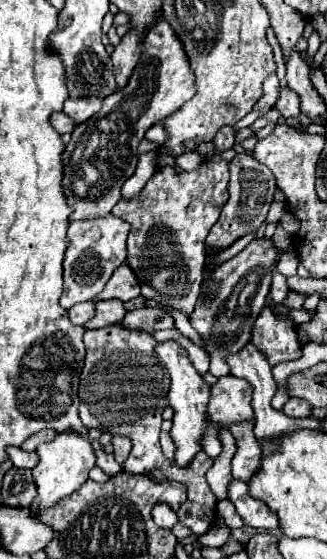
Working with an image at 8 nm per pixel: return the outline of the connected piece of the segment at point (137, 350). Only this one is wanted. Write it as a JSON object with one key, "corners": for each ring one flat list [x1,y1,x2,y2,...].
{"corners":[[111,325,103,329,85,331,85,365,79,383,79,417,87,429,97,427,101,431,111,431,113,435,127,435,133,443,133,451,123,463,127,473,143,473,155,481,179,481,187,487,187,501,179,507,179,523,187,525,193,533,203,535,215,521,217,497,205,481,207,469,213,459,207,453,193,457,189,467,179,469,173,461,163,457,159,445,161,433,161,413,167,407,169,393,169,373,157,359,157,341,149,333,125,331,121,325]]}

